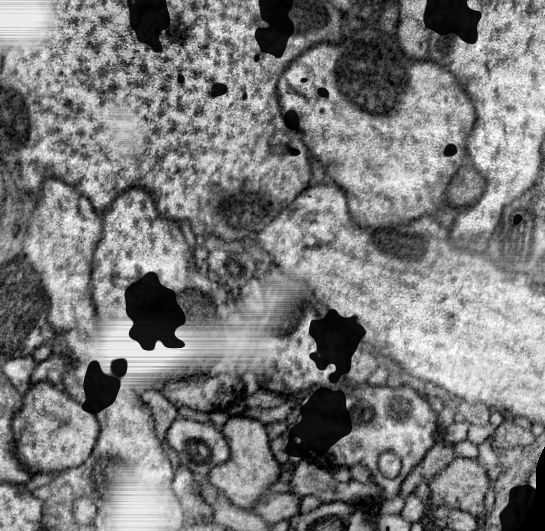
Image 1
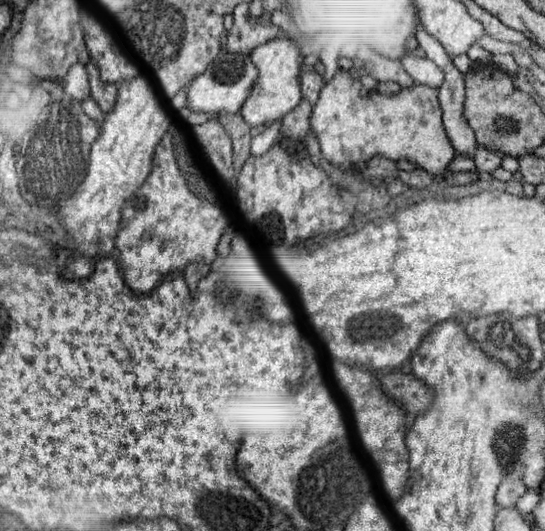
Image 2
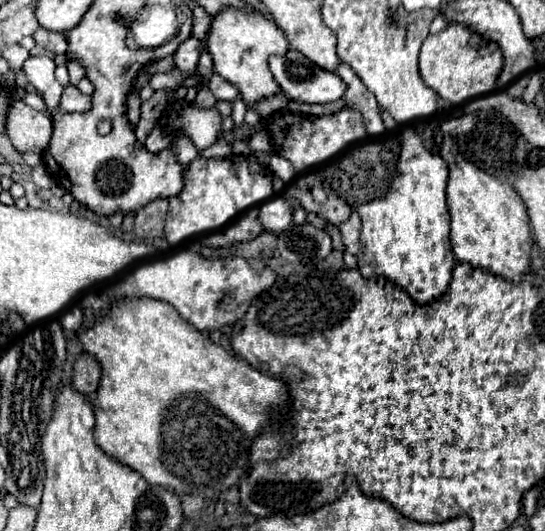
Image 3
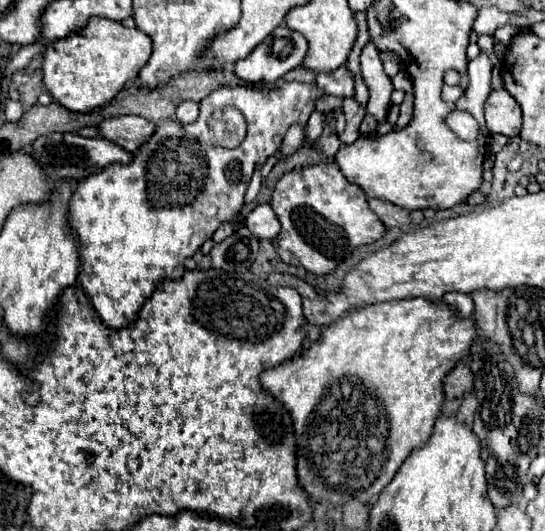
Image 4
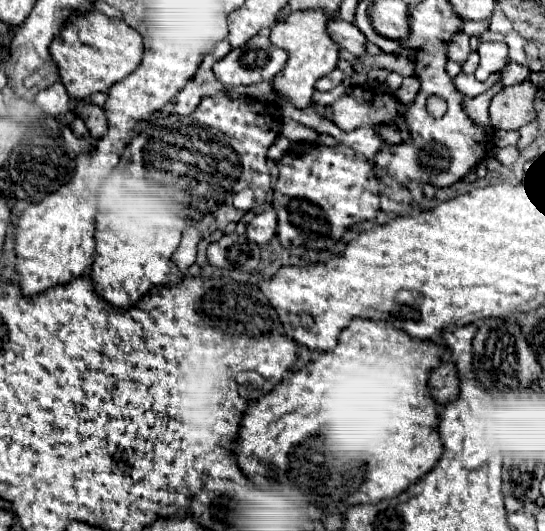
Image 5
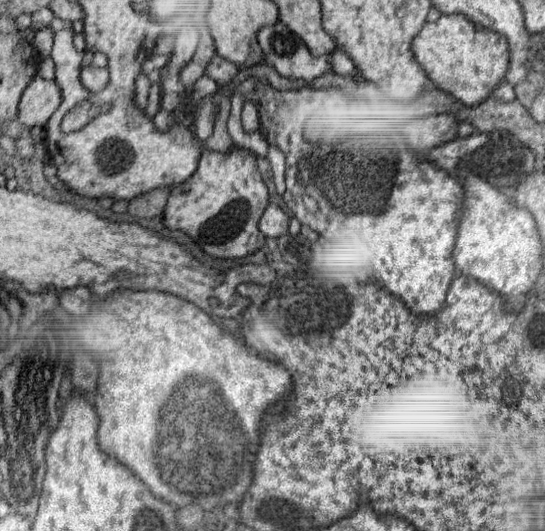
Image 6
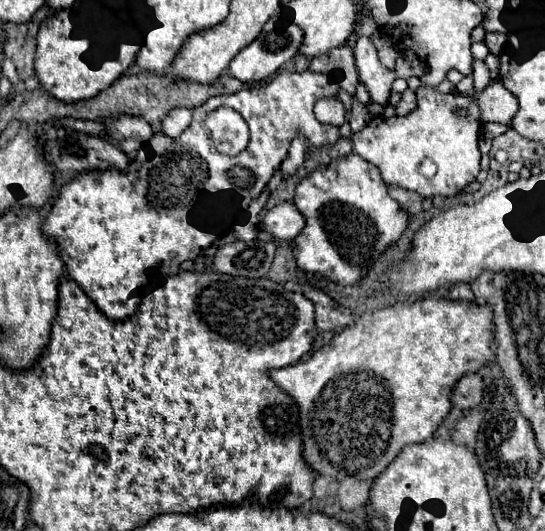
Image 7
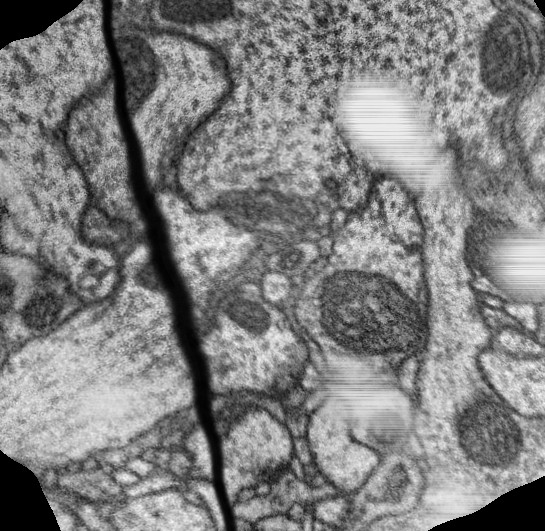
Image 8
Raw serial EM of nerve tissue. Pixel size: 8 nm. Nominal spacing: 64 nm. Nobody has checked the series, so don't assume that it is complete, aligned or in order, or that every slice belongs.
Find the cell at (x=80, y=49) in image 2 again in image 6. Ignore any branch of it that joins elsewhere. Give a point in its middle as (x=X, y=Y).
(x=493, y=9)

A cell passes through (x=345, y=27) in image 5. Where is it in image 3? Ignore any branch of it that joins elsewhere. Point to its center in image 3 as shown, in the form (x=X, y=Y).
(x=186, y=57)

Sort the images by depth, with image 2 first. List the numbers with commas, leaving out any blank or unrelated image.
2, 8, 1, 5, 3, 6, 4, 7

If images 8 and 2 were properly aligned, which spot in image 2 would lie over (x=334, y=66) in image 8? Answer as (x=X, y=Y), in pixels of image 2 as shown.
(x=147, y=415)

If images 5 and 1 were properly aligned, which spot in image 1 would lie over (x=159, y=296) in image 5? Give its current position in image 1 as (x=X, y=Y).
(x=170, y=207)

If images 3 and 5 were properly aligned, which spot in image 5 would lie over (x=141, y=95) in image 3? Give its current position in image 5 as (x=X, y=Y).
(x=402, y=82)

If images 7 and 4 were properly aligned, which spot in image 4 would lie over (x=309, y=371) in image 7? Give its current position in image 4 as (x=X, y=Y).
(x=308, y=366)

